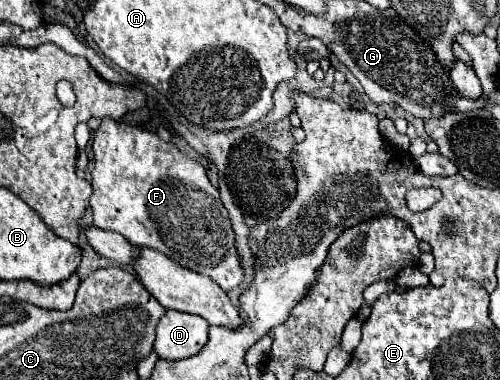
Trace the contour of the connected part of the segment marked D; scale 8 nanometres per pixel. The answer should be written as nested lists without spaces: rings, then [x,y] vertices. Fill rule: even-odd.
[[[167,310],[155,330],[153,350],[163,360],[183,360],[207,342],[209,324],[199,316]]]

